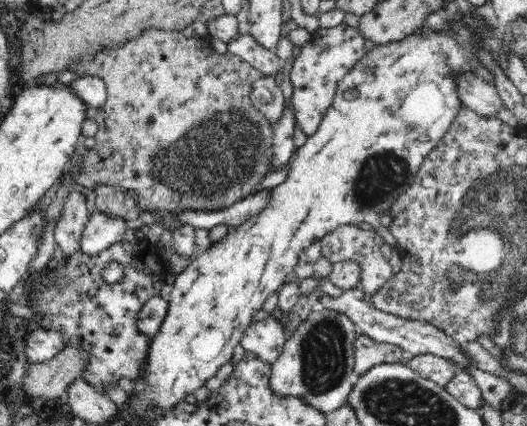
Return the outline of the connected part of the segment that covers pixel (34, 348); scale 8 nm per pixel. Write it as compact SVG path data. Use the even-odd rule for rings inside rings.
M41 328L31 331L25 340L25 353L30 362L42 363L56 357L66 346L62 333Z

